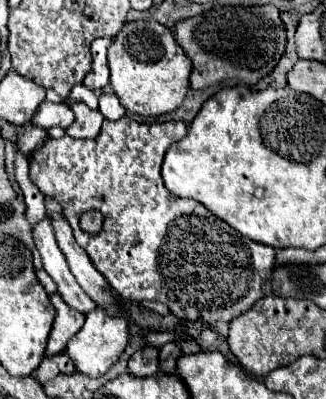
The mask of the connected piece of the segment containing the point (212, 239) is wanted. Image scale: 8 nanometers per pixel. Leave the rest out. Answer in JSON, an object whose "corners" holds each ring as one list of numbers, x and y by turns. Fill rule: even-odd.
{"corners":[[127,116,117,122,105,120,95,140,49,138,41,150,31,154,29,176,43,194,61,202,75,240,117,294,137,302,157,300,167,304,177,318,201,320,205,326,215,326,219,320,233,320,263,296,263,288,273,274,275,248,245,238,227,222,213,216,203,204,169,194,161,178,161,162,167,148,185,134,187,126,181,120,163,124,139,124],[87,210,101,210,105,214,99,234,87,234,79,228,79,218]]}

